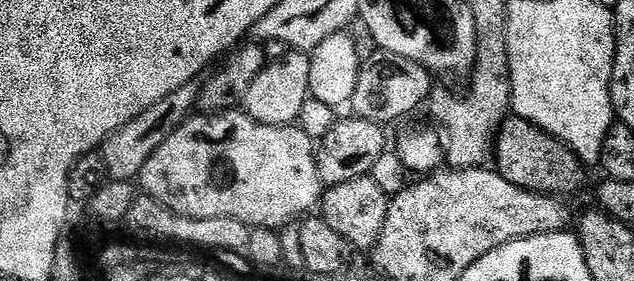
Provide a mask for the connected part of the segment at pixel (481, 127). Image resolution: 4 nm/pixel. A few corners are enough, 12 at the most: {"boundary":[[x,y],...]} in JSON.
{"boundary":[[434,85],[421,112],[452,169],[490,157],[510,103]]}

